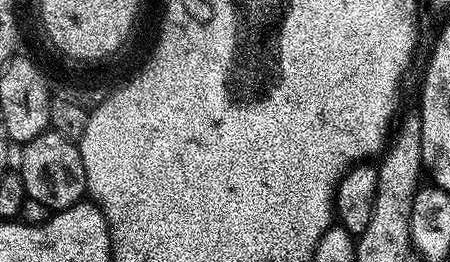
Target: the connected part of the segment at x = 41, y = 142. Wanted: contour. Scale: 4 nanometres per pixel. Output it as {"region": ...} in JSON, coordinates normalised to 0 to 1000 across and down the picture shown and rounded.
{"region":[[[100,500],[76,531],[51,542],[40,656],[60,748],[102,775],[111,805],[153,798],[189,748],[196,702],[182,637],[182,592],[171,542],[140,523],[136,508]]]}

